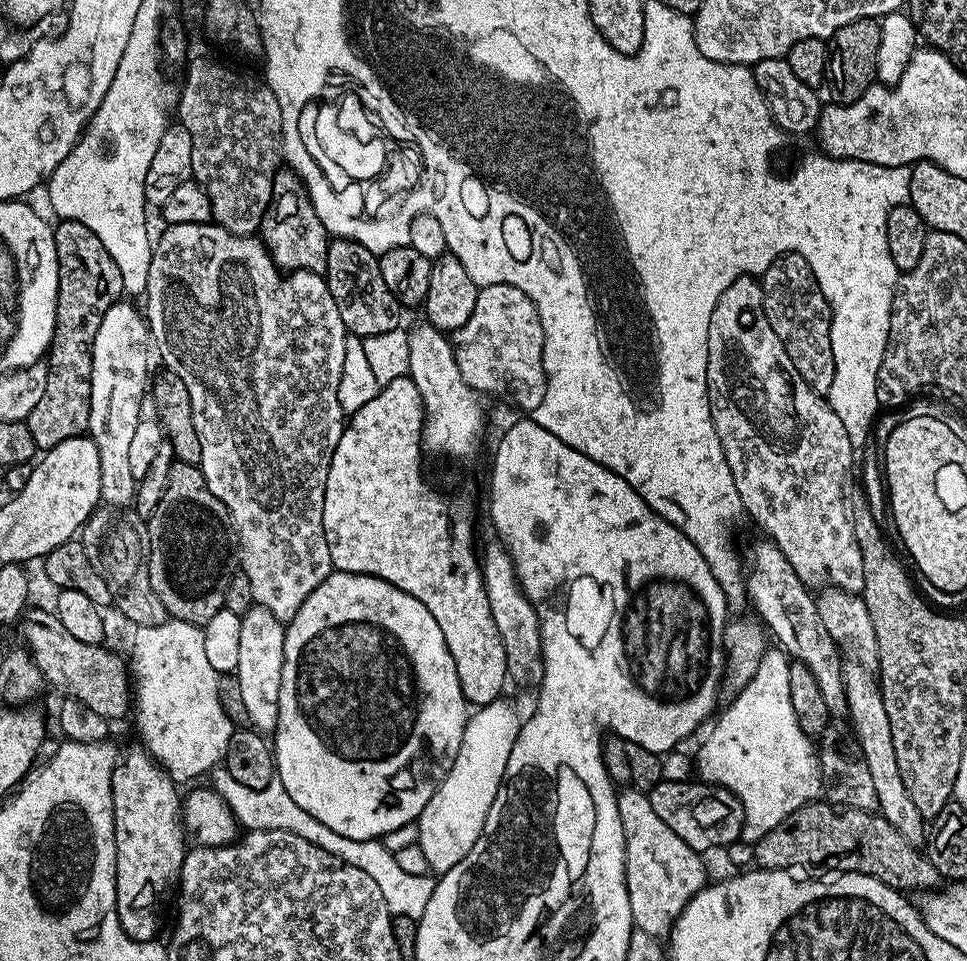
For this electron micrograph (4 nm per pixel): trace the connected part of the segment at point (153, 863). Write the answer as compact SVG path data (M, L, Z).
M135 746L121 755L112 775L112 809L116 831L116 909L118 922L131 940L156 940L160 911L168 900L168 891L180 883L180 871L186 851L186 833L182 827L182 796L176 793L169 769L161 766L143 747Z

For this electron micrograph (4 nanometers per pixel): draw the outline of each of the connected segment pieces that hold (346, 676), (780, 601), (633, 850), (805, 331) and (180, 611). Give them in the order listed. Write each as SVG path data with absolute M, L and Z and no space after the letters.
M333 570L308 595L306 602L302 602L298 614L287 621L284 630L282 686L278 694L278 722L274 733L276 775L282 786L286 786L286 794L290 794L290 798L294 798L294 802L298 802L306 814L314 814L322 826L330 826L334 834L355 840L380 840L392 830L419 820L426 802L430 802L444 773L450 770L458 754L458 746L462 746L462 734L466 730L469 715L470 705L462 694L454 658L446 646L446 638L438 622L434 622L434 614L430 614L430 610L426 610L418 598L406 594L398 586L366 574Z
M767 538L761 540L746 552L746 560L752 563L746 572L746 594L750 604L756 607L755 615L762 621L771 639L793 661L805 664L814 674L818 682L818 690L822 690L822 698L826 702L829 713L833 717L843 717L848 711L846 702L846 686L844 685L844 664L840 660L841 647L826 630L825 623L818 614L816 597L809 585L800 581L794 574L794 566L786 562L786 554L778 550L778 546Z
M621 791L617 795L616 805L624 835L624 849L626 850L624 873L626 874L626 890L630 894L632 923L635 927L648 931L654 937L667 937L684 907L709 883L710 877L704 869L705 857L690 846L686 846L686 842L682 842L682 838L678 838L678 834L674 834L674 830L670 830L670 826L666 826L666 822L662 822L658 814L654 814L654 806L648 801L643 791Z
M784 252L762 274L764 290L764 313L774 326L774 334L786 346L790 362L802 374L806 383L815 392L826 394L830 390L830 374L836 373L834 354L830 350L830 322L832 311L828 309L826 298L814 278L810 262L797 252Z
M173 463L170 482L166 482L166 494L158 502L156 511L147 521L152 551L149 554L150 586L162 602L165 613L171 619L202 626L224 607L223 593L229 579L238 571L238 545L236 528L232 524L226 506L206 486L206 478L194 464Z

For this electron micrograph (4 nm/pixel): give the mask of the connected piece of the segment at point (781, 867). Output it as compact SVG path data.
M813 802L794 810L770 834L754 845L754 860L761 869L774 872L805 868L808 874L857 872L878 878L897 890L935 890L942 878L917 845L910 843L885 816L857 808L841 810L827 802Z

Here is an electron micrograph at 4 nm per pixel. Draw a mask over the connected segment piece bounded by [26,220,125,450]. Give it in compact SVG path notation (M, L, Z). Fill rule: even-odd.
M60 220L54 228L58 254L58 298L56 299L56 329L52 347L46 353L48 377L46 391L38 406L30 410L26 421L34 434L37 449L47 450L88 431L91 392L91 350L98 326L106 310L125 295L122 274L110 258L106 246L82 222Z

